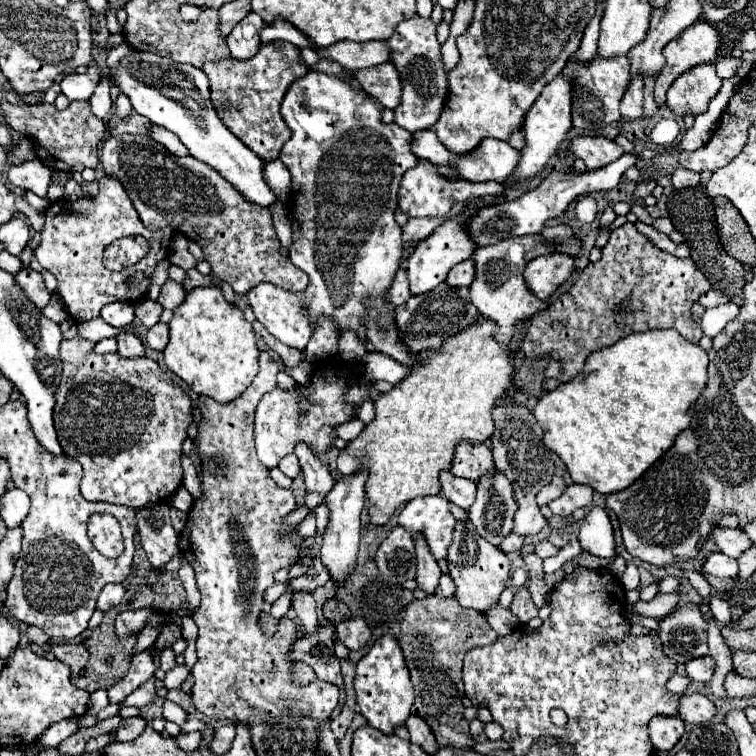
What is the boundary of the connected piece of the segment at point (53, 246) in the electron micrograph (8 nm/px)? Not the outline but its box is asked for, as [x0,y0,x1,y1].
[35,174,171,320]

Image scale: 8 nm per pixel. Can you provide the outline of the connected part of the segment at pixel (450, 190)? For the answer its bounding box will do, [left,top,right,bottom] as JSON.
[399,160,503,218]

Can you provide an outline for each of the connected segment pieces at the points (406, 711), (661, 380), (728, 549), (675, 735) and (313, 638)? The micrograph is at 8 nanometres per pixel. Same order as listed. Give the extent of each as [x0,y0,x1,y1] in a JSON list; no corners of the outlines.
[[355,636,413,734],[533,330,707,494],[709,528,753,558],[649,716,685,750],[291,624,343,686]]

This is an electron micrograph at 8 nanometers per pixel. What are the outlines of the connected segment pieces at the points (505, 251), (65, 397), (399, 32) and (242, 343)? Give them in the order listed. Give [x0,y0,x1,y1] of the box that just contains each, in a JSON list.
[[469,234,555,344],[55,336,193,510],[387,16,449,133],[163,288,259,404]]

